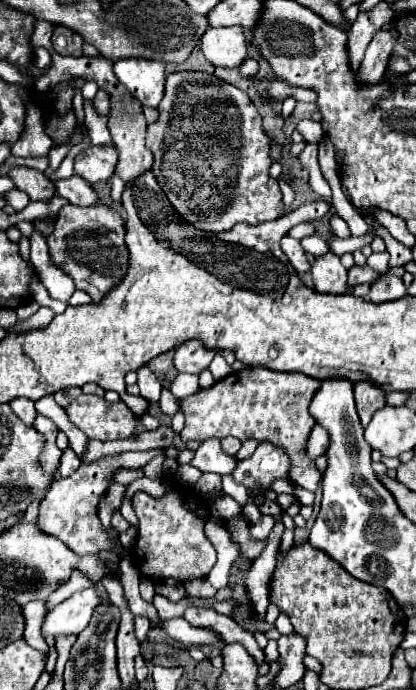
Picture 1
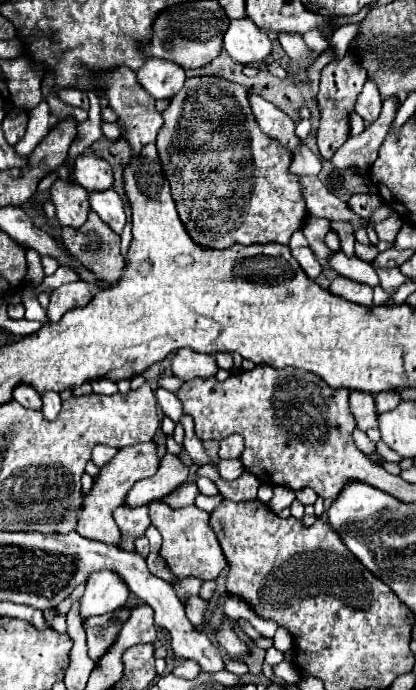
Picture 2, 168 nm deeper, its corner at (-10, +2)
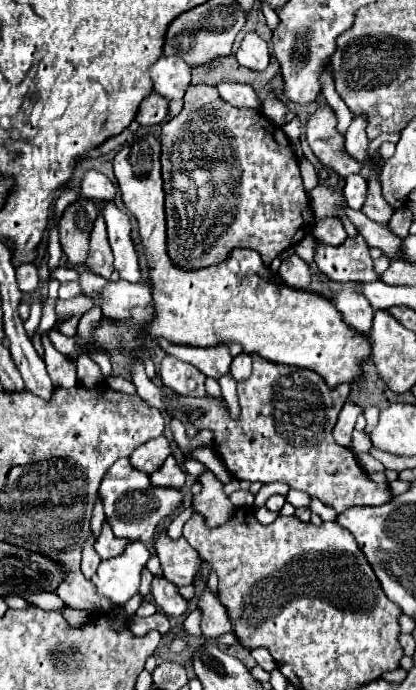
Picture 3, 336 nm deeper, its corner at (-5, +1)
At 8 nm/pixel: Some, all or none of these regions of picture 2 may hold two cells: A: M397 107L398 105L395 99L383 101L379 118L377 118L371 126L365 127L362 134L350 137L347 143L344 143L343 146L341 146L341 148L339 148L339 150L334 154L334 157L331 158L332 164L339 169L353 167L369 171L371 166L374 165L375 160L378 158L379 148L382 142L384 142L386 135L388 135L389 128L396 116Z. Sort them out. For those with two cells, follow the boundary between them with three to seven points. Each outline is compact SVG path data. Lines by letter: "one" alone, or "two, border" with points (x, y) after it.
A: one

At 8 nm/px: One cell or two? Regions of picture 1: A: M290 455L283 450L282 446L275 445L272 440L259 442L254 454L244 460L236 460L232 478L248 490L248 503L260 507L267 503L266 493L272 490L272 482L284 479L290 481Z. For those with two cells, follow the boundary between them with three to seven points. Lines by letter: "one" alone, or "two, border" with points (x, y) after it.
A: one

